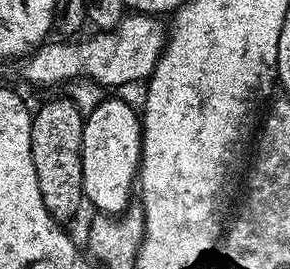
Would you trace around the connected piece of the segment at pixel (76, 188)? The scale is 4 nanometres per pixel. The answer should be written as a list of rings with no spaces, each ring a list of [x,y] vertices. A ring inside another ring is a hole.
[[[70,97],[47,101],[34,111],[30,128],[30,150],[34,170],[46,209],[60,222],[68,222],[84,205],[83,194],[83,122],[84,115]]]

